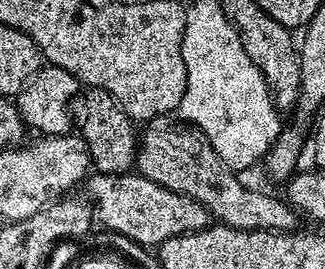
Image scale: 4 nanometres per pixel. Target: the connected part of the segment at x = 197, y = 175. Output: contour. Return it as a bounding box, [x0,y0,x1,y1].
[137,116,300,232]

